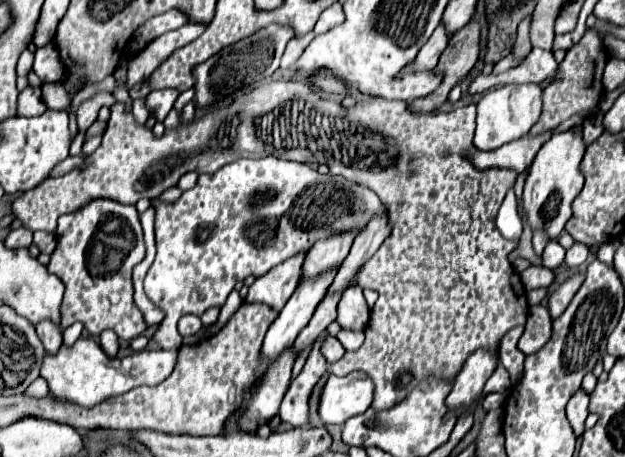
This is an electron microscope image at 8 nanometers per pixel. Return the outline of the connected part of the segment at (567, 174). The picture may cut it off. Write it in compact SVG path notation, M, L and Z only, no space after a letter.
M576 132L554 134L538 150L538 154L530 166L530 174L526 178L524 192L522 192L522 212L526 216L526 224L532 230L546 232L550 240L558 238L560 232L564 230L564 224L572 216L572 202L574 202L576 194L582 190L584 178L580 174L578 166L582 162L584 150L586 150L586 146L582 142L582 134L576 134Z

